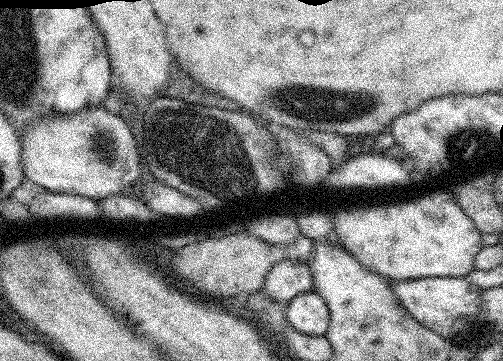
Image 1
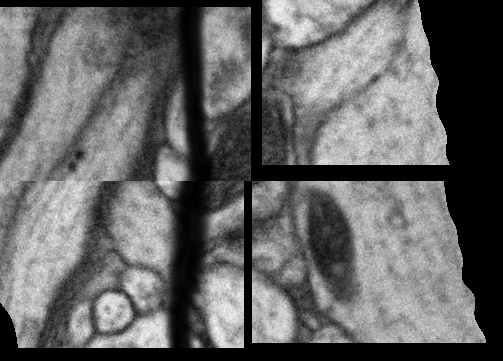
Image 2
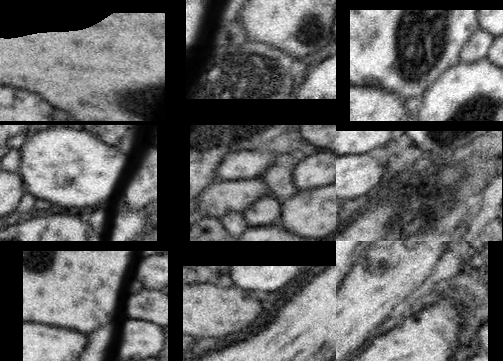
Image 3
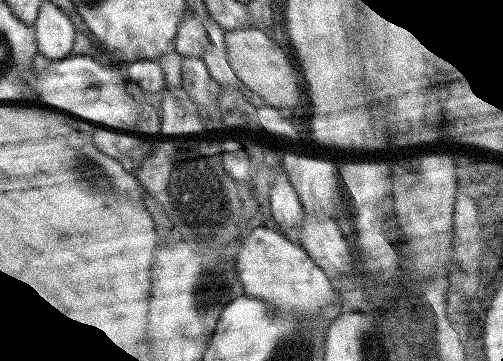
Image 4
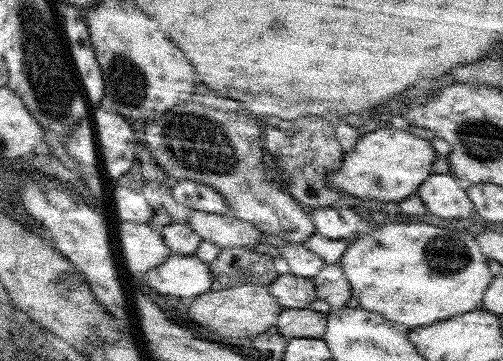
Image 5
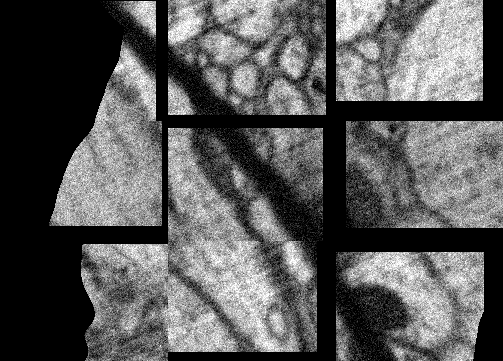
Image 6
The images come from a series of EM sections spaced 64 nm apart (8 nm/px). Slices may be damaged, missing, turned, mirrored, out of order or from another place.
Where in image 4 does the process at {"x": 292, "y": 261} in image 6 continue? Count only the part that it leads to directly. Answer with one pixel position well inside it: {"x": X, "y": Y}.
{"x": 321, "y": 239}

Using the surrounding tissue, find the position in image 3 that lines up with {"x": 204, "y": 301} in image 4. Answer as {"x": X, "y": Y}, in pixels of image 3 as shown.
{"x": 313, "y": 18}

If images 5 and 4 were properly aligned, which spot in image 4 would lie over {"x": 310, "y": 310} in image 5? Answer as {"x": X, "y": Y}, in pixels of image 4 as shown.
{"x": 207, "y": 7}

